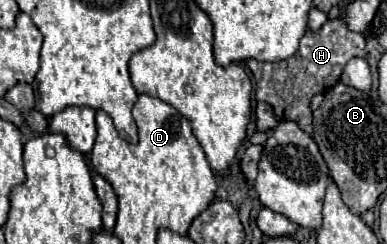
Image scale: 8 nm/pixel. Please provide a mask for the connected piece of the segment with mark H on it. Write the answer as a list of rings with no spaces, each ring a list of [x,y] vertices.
[[[340,19],[326,21],[316,33],[308,29],[302,37],[300,49],[290,59],[278,63],[260,63],[256,59],[246,61],[256,79],[256,101],[270,103],[278,121],[294,121],[302,131],[312,135],[312,97],[338,83],[344,65],[354,53],[366,53],[364,37],[360,33],[350,33]]]

